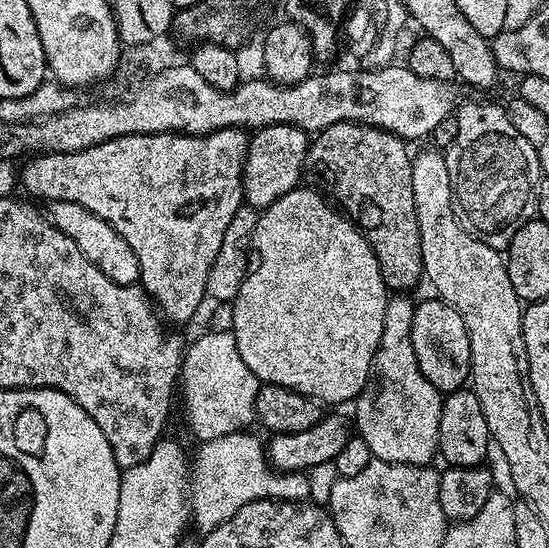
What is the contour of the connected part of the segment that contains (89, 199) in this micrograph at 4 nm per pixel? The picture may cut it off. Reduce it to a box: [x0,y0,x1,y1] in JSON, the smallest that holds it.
[19,128,250,325]

